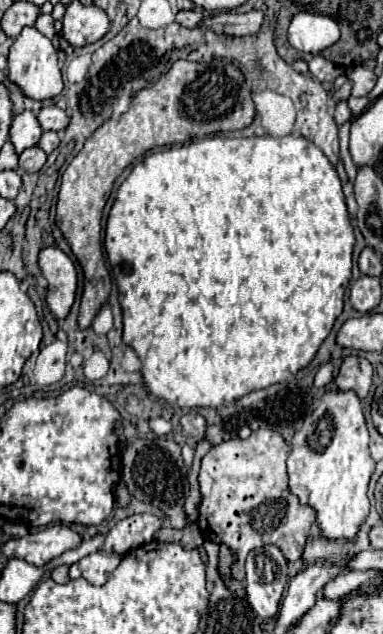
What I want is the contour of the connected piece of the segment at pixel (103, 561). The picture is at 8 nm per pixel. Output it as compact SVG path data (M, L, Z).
M104 549L86 555L78 561L78 567L82 571L82 577L92 583L92 585L104 585L108 581L108 577L112 575L112 571L118 567L120 563L120 555L116 553L108 553Z

